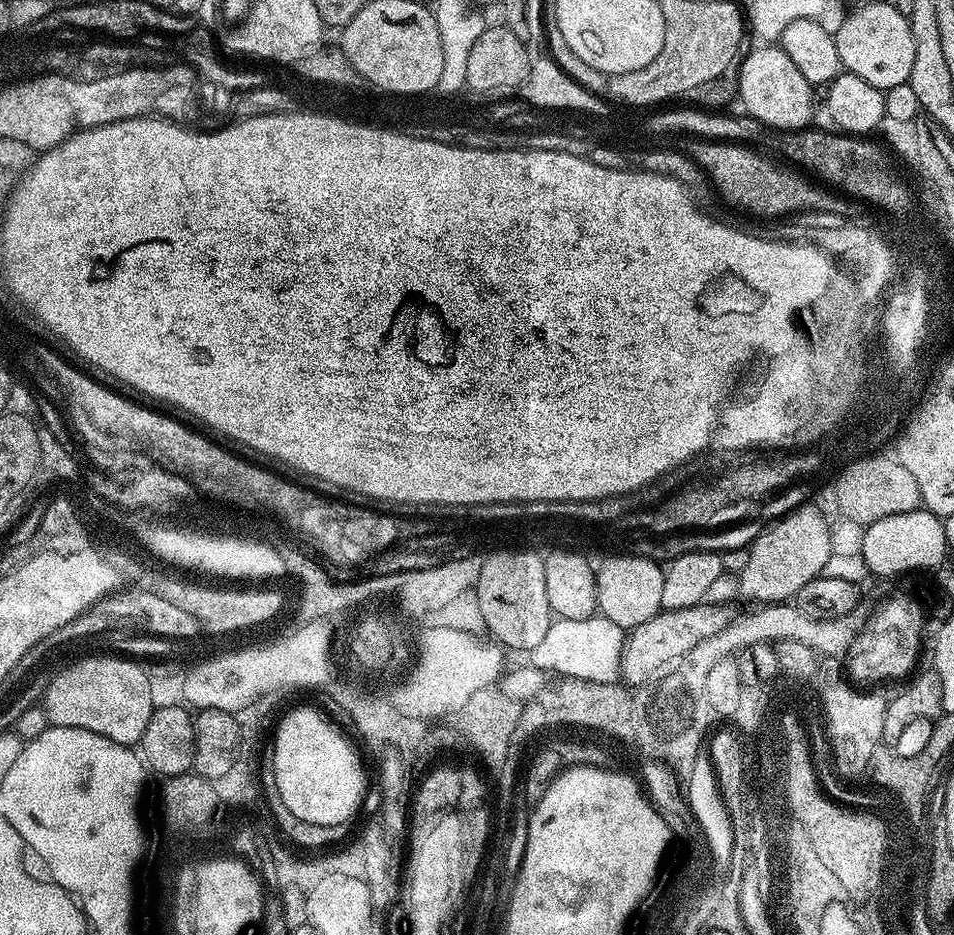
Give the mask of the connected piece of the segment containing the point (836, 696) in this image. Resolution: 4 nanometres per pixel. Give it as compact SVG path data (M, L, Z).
M832 680L826 683L820 689L820 699L824 702L824 717L828 719L828 734L830 742L834 744L837 753L835 757L838 760L839 767L843 768L843 775L867 773L868 762L872 752L881 747L884 740L884 719L888 709L888 700L880 696L867 696L864 692L855 692L851 683L843 684L840 680Z

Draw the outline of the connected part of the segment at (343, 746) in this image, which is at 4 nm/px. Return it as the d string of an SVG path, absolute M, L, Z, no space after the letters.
M312 708L286 713L276 728L276 741L270 749L272 769L282 802L302 822L347 825L364 800L364 768L347 740L349 737L329 717L328 720Z

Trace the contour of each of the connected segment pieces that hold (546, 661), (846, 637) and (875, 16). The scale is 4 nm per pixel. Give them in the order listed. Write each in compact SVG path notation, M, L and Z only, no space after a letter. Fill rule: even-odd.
M602 615L575 620L574 618L553 619L550 630L542 637L542 642L526 653L526 664L543 674L574 676L589 679L590 682L614 683L621 679L625 629L619 628L610 618Z
M777 602L753 608L756 608L753 612L748 612L745 616L737 615L728 621L728 638L737 648L748 648L749 645L758 642L797 640L798 645L812 647L821 657L840 656L844 658L847 657L851 643L866 626L872 614L873 605L862 602L854 606L850 614L842 614L838 618L826 618L825 620L810 618L810 614L802 614L802 610L794 602Z
M864 4L860 9L857 10L857 12L850 13L849 16L841 22L840 29L835 29L834 35L836 37L836 45L838 46L838 58L840 59L841 65L843 65L847 71L858 74L858 78L866 78L866 82L870 82L870 86L874 86L875 88L879 88L881 90L887 90L893 88L894 86L898 86L899 84L906 84L911 81L912 71L914 70L914 34L912 33L912 25L910 23L909 17L905 15L905 13L903 16L903 14L900 13L894 5Z

